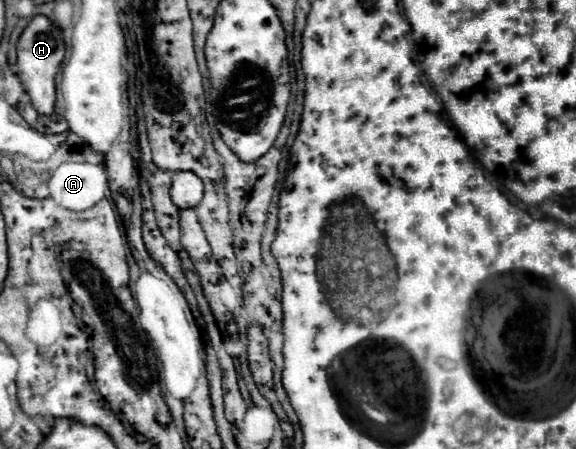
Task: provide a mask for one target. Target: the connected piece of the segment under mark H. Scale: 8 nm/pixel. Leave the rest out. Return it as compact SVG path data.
M34 16L30 24L24 28L16 50L18 50L18 78L22 80L22 86L32 100L32 106L40 114L52 114L56 100L54 78L58 66L64 60L64 42L58 34L58 28L46 16Z

